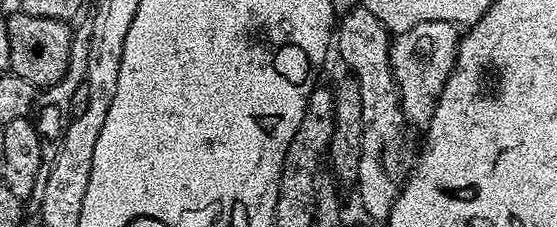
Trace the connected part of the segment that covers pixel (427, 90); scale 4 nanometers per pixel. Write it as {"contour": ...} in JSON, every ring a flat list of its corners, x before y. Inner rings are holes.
{"contour":[[422,22,418,26,414,26,405,32,397,32,390,40,390,66,392,67,392,76,396,79,396,91,400,93,400,108,404,112,404,119,413,129,427,129,428,123,434,118,434,110,438,106,438,98,442,94,442,90,446,86,446,82,452,73,452,67,456,65,456,48,460,45,461,33,458,31,457,25,450,22]]}

